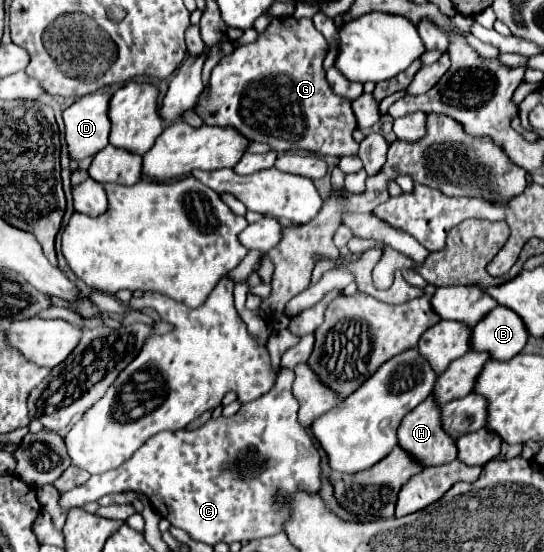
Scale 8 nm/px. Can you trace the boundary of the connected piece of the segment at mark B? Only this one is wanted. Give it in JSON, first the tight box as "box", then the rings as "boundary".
{"box":[472,307,528,361],"boundary":[[[508,307],[492,309],[472,331],[472,349],[488,351],[492,359],[506,361],[522,351],[528,341],[528,329],[520,315]]]}

